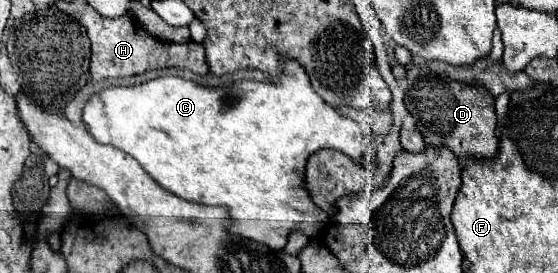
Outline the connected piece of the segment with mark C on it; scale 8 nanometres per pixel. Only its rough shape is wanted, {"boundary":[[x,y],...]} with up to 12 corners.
{"boundary":[[281,74],[179,76],[87,102],[97,142],[285,248],[331,216],[313,152],[369,170],[365,130]]}

